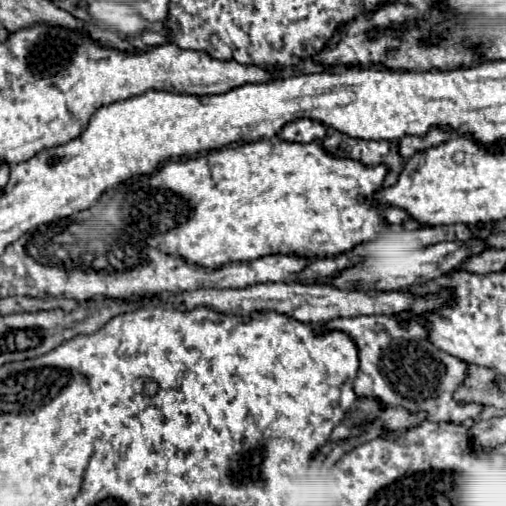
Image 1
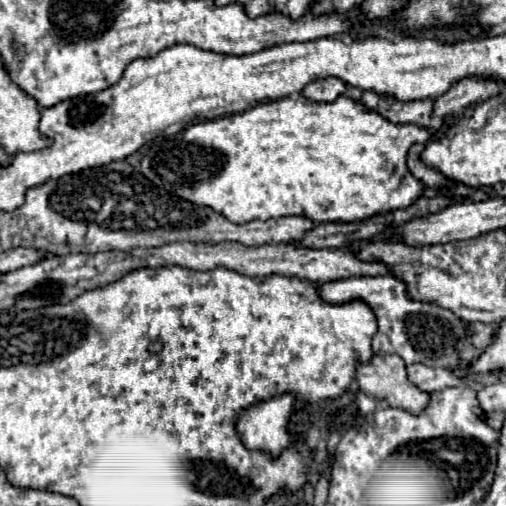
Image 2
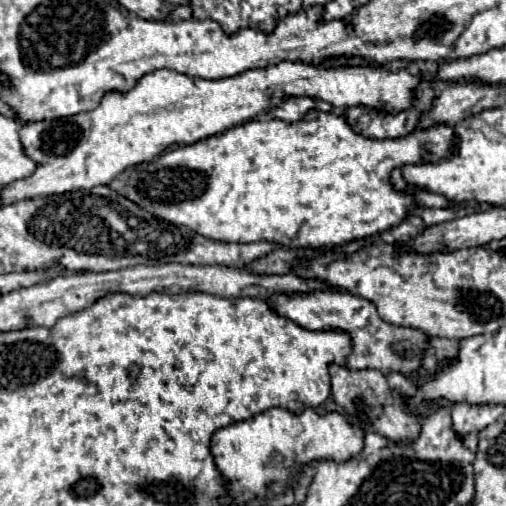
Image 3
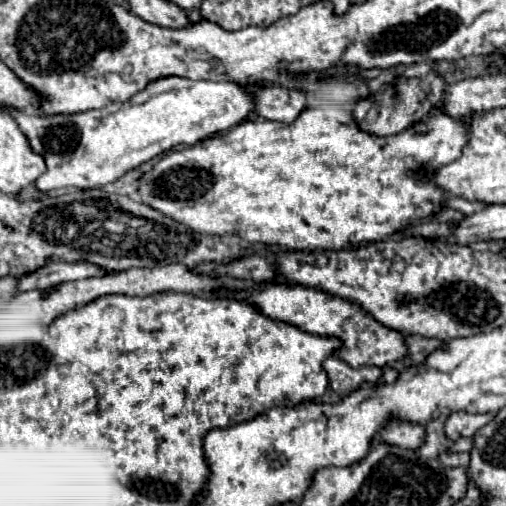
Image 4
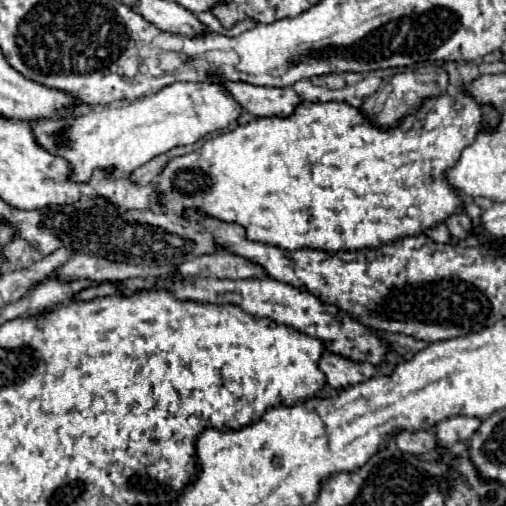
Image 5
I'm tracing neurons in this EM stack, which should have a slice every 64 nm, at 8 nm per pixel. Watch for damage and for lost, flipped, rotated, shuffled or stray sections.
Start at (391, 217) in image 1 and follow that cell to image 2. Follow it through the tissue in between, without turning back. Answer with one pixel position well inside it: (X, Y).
(429, 178)

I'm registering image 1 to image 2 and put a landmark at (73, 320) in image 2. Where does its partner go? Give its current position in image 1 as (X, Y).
(53, 368)

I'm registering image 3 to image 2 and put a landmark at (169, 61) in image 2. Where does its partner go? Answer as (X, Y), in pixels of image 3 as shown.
(143, 84)

